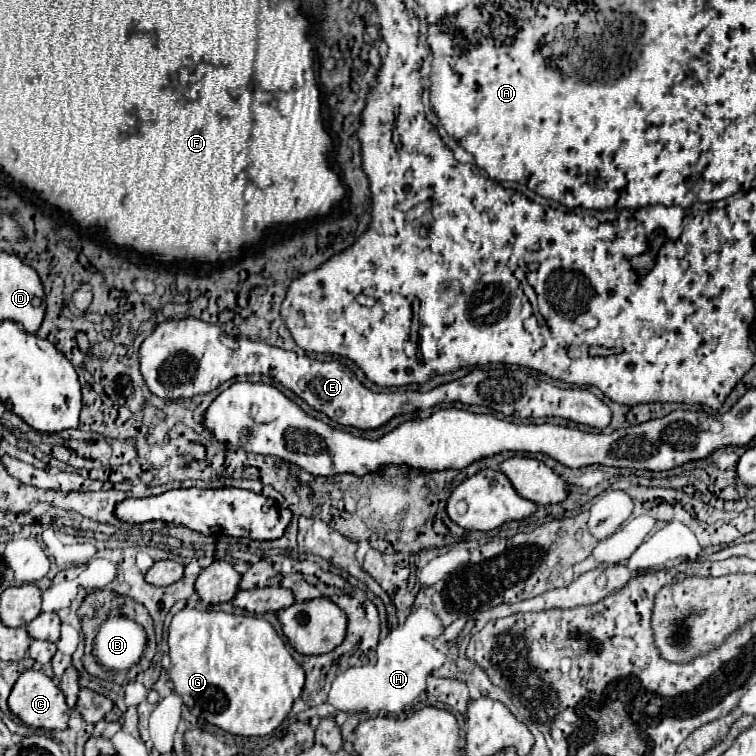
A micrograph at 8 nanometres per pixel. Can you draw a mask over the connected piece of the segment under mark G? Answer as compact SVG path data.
M181 609L173 615L169 625L169 657L171 671L169 677L175 685L175 693L183 699L189 711L205 721L243 737L266 736L281 725L289 715L293 701L301 695L305 673L303 667L291 657L287 645L271 627L269 621L261 617L233 615L223 611L197 611Z

